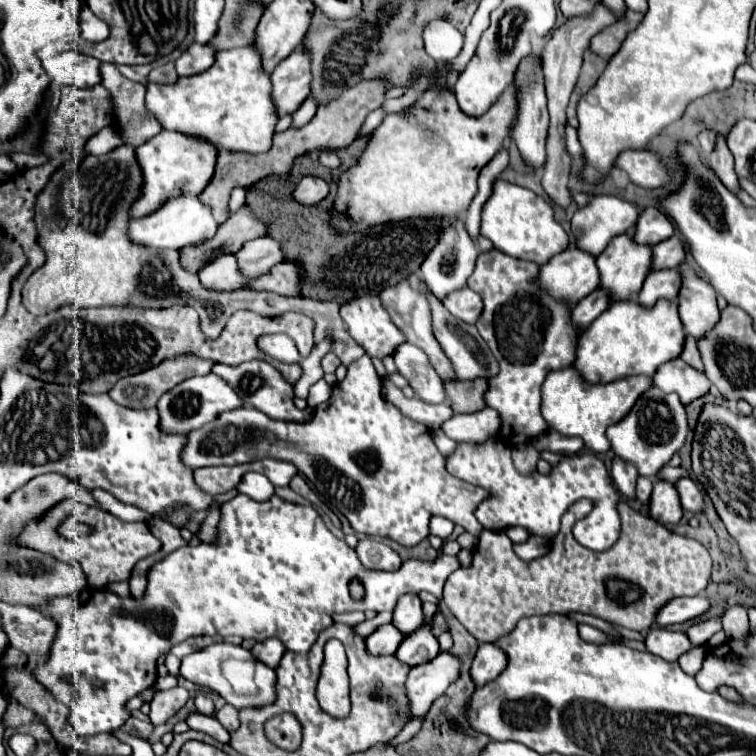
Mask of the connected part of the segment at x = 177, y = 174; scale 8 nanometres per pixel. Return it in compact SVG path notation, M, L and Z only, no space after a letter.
M160 131L156 137L146 141L142 147L136 147L136 161L142 171L142 189L140 197L130 205L130 219L140 219L154 213L172 197L182 195L200 195L200 191L210 181L214 173L214 159L218 151L210 147L210 143L200 143L198 139L190 139L178 133Z

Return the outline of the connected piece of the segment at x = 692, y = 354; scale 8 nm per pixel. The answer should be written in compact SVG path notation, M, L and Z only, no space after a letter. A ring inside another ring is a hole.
M686 335L684 349L682 349L680 357L682 357L688 365L692 365L692 367L696 367L698 371L702 371L702 361L700 361L700 355L698 355L698 349L696 349L696 339L694 339L692 335Z

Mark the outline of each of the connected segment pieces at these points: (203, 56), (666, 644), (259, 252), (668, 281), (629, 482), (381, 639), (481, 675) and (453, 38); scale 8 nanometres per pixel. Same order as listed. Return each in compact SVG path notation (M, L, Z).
M206 43L206 45L190 45L188 51L184 51L178 59L176 59L176 73L178 75L196 75L196 73L202 73L206 71L212 63L214 63L214 57L216 57L216 47Z
M662 627L650 629L644 643L646 643L646 649L650 653L654 653L654 655L666 659L666 661L678 661L678 657L692 647L686 633L668 631L668 629L662 629Z
M260 237L250 243L246 243L238 253L238 271L246 279L258 279L260 275L266 275L276 263L282 261L282 251L278 243L270 237Z
M676 269L652 271L644 279L644 285L638 293L638 303L642 307L654 307L658 299L676 299L680 291L680 275Z
M614 457L612 459L612 467L610 467L610 475L614 479L614 483L618 485L618 489L626 495L626 497L634 497L634 487L636 487L636 479L638 479L638 469L634 469L632 463Z
M382 625L378 627L372 635L368 635L366 641L366 651L370 655L394 655L398 645L402 643L402 633L392 627L392 625Z
M482 643L472 661L470 677L476 687L482 687L482 685L494 681L500 675L500 671L504 671L504 667L506 667L504 651L494 647L492 643Z
M430 21L424 27L424 43L430 57L450 61L458 55L464 43L464 35L448 21Z

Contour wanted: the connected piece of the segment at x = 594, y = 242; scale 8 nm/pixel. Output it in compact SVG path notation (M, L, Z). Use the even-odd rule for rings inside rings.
M598 195L598 197L592 197L592 201L586 207L582 207L574 213L574 217L570 221L570 231L574 235L578 249L598 257L616 235L632 231L636 219L638 219L636 205L632 205L620 197L614 197L614 195Z

